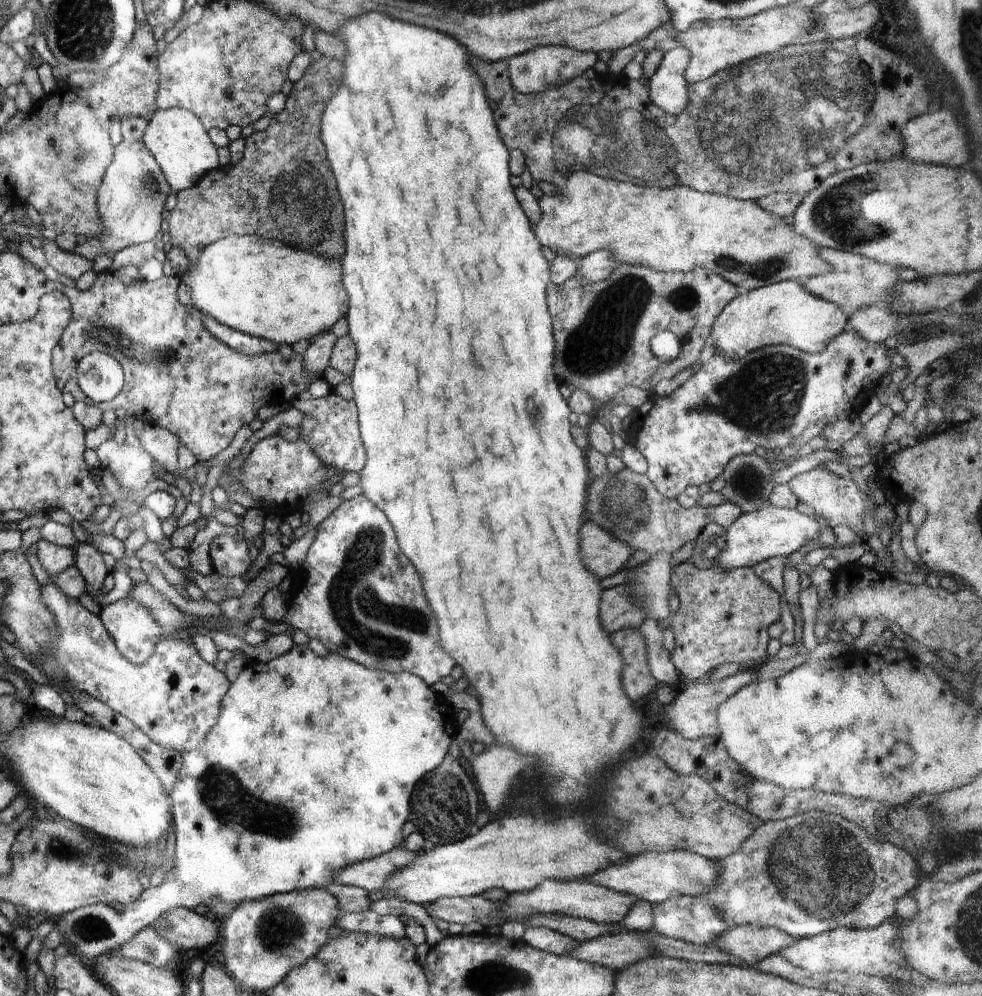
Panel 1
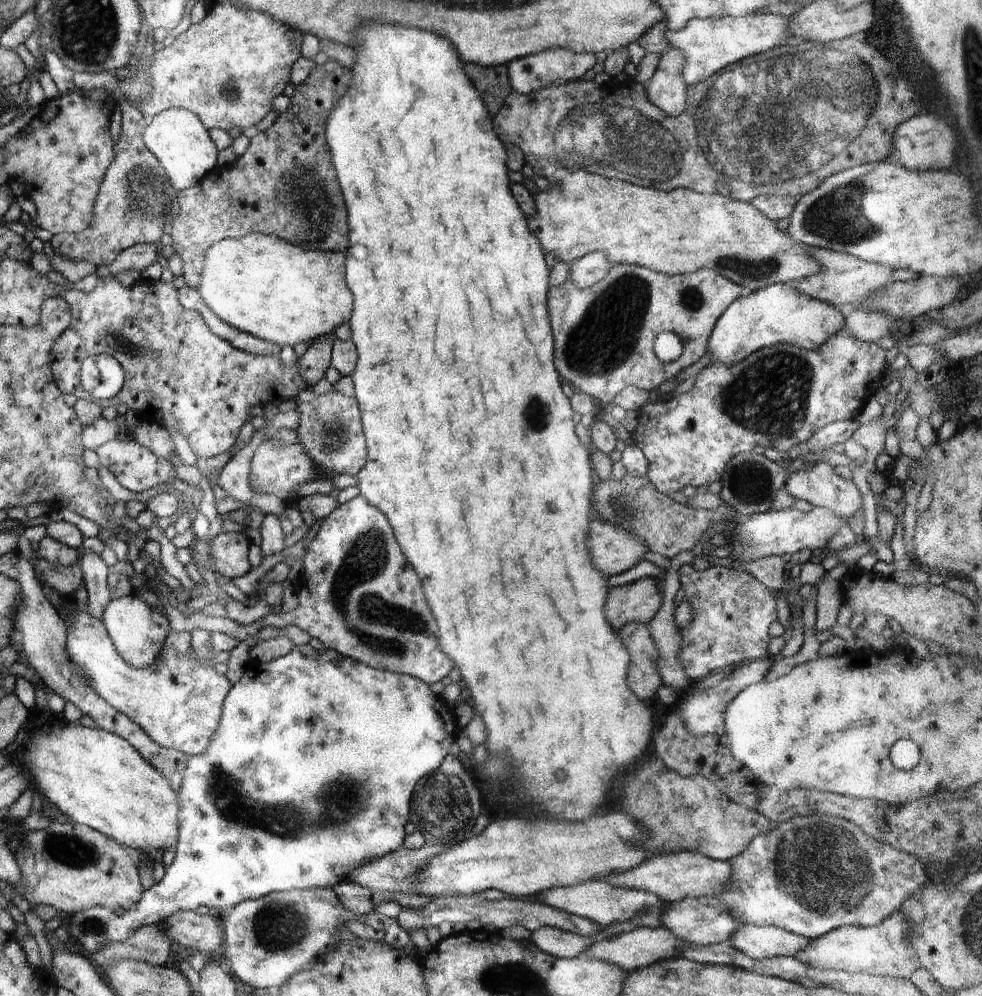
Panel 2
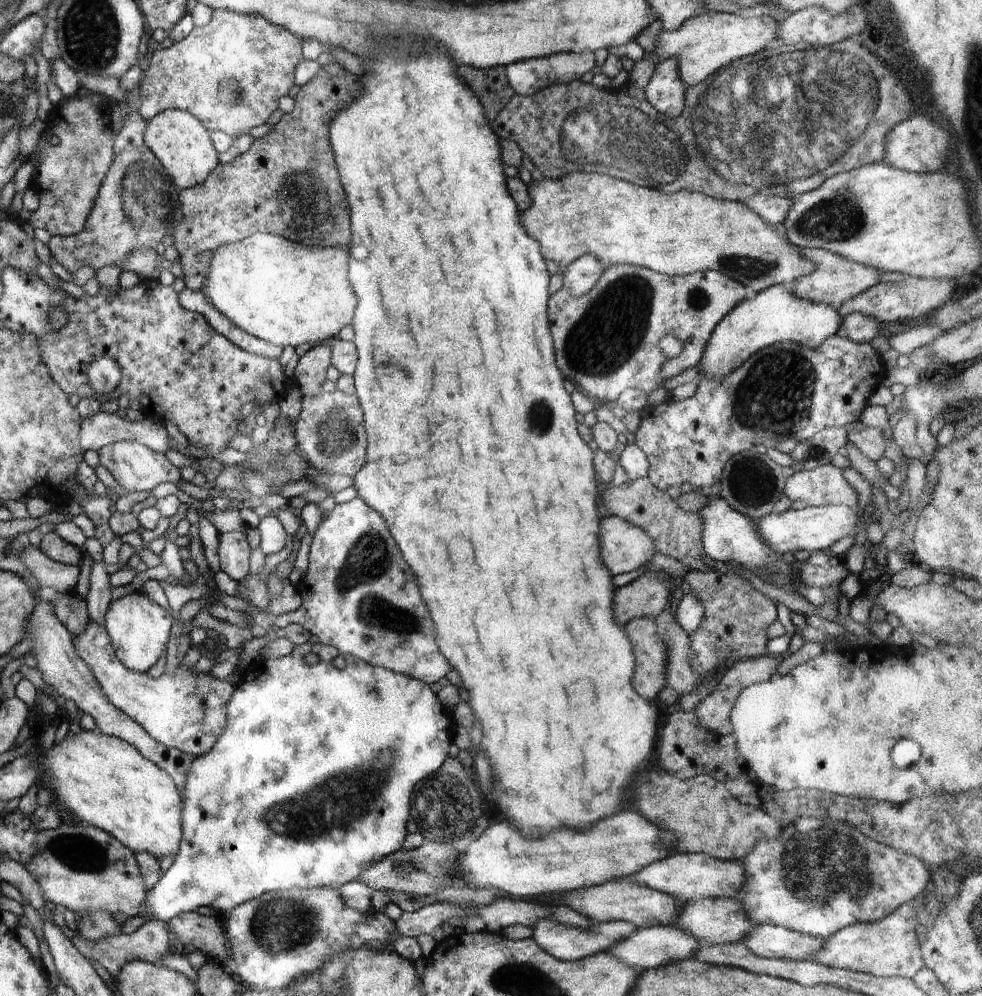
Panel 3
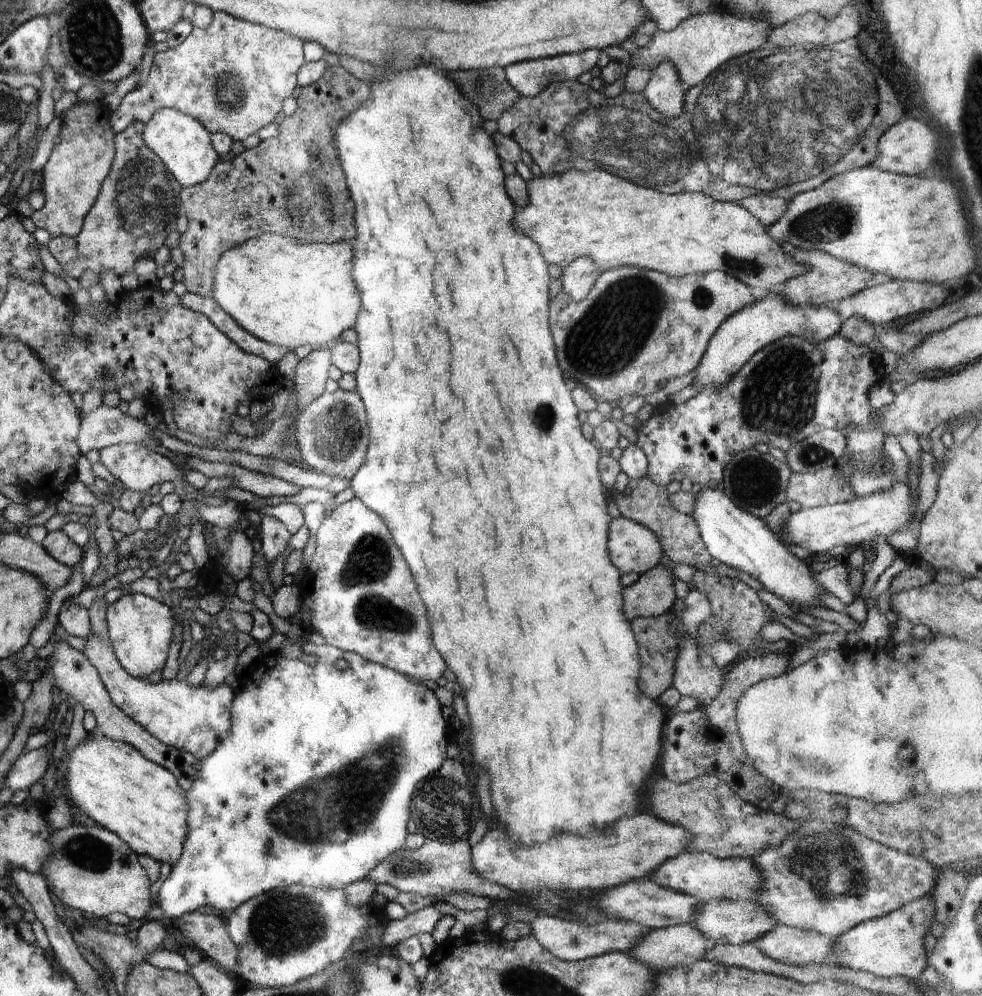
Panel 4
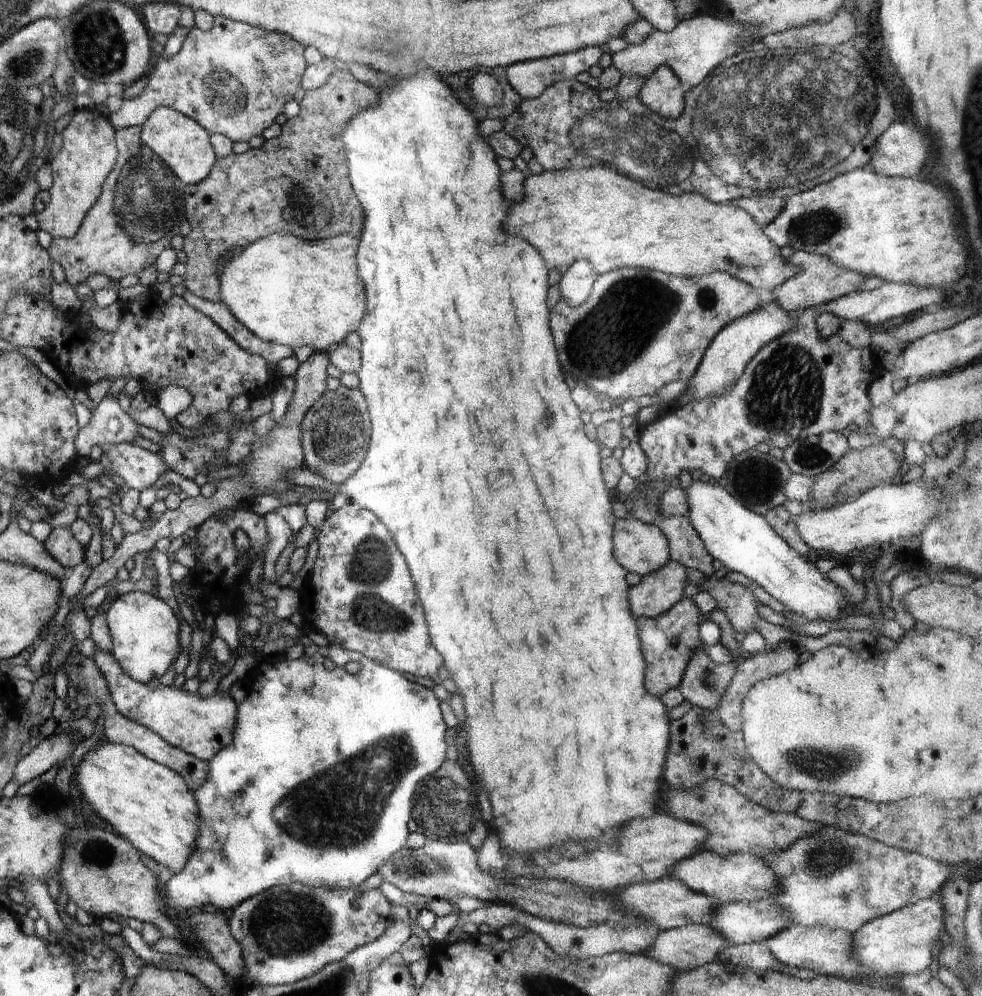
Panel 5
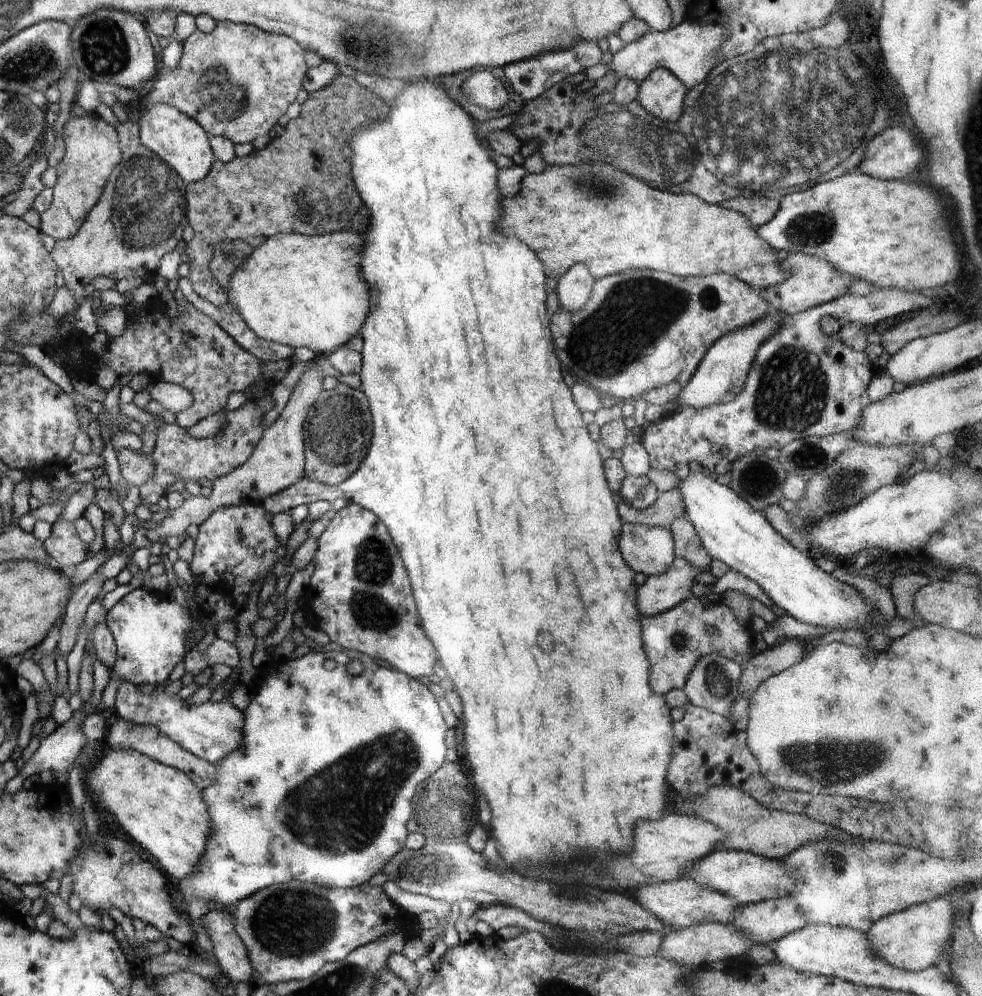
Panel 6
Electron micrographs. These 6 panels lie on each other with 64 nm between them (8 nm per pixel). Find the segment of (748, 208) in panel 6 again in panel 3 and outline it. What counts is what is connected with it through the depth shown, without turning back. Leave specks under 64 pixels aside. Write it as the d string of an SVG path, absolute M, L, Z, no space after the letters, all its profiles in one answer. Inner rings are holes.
M756 193L745 200L746 206L752 212L756 212L765 224L778 227L786 218L793 199L781 196L764 196L764 193Z

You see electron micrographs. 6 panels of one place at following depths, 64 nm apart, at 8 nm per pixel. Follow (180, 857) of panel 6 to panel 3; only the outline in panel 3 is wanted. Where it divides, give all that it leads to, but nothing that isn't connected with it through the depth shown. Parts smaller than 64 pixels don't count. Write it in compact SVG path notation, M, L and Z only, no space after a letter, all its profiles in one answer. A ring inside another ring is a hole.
M81 729L78 734L67 735L63 742L55 744L48 754L41 751L40 747L39 751L42 774L49 774L49 786L55 791L56 799L63 801L83 824L108 832L135 853L149 852L158 860L178 854L182 840L181 792L168 771L148 760L135 746L120 738L102 734L99 730Z

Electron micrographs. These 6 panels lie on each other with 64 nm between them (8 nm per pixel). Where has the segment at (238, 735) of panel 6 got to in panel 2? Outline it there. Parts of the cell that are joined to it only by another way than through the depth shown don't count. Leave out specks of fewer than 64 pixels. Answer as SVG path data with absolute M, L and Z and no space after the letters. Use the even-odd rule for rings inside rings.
M60 608L59 616L67 624L68 656L78 666L78 674L86 684L104 698L114 710L125 714L135 722L156 744L176 749L186 755L202 754L212 734L220 726L222 706L231 682L218 674L212 666L202 664L189 648L178 654L174 645L164 645L157 661L148 668L132 668L120 656L106 625L87 611L76 610L72 616ZM160 657L162 662L160 662ZM159 664L159 666L158 666Z

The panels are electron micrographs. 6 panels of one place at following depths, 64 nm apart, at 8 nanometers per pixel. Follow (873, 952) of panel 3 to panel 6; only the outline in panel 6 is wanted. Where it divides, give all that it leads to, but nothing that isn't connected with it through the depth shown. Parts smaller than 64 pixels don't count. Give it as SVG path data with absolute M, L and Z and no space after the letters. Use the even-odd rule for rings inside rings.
M948 896L936 898L880 918L865 934L870 940L872 952L878 958L888 962L890 966L918 972L936 964L940 954L951 944L952 924L956 914L954 910L956 906Z

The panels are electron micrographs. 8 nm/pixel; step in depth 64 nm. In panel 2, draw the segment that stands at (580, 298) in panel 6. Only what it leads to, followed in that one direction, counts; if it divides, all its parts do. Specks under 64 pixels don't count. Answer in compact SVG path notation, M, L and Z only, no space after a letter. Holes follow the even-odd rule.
M594 251L576 259L572 264L569 279L580 288L590 288L608 274L611 264L602 252Z

